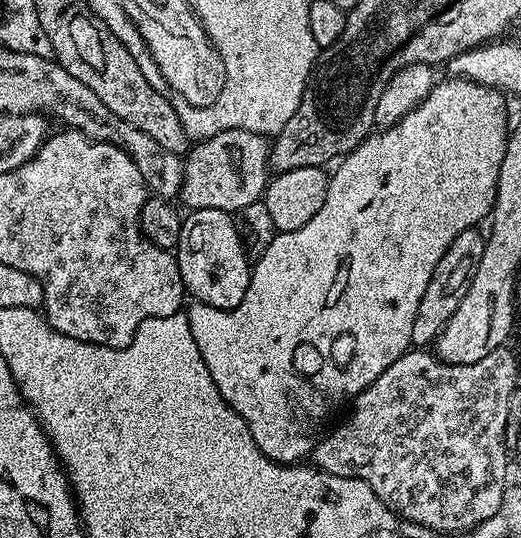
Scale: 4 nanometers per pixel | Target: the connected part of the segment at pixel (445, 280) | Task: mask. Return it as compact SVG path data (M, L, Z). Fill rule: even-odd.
M473 227L458 234L456 241L450 243L450 247L442 255L434 275L430 275L430 283L426 283L426 291L418 303L418 315L414 315L413 346L431 346L435 342L436 336L446 327L450 315L454 315L454 311L458 311L458 303L462 303L472 282L474 271L478 267L478 259L482 259L486 237L483 232L479 233L480 231L479 228Z

